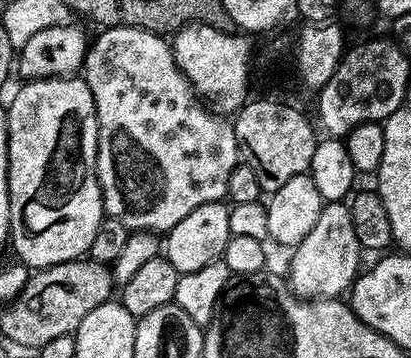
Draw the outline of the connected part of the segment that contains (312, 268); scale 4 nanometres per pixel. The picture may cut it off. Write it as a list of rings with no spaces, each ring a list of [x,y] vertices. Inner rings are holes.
[[[324,202],[321,217],[317,225],[290,252],[291,268],[285,271],[285,278],[294,294],[300,299],[339,299],[350,292],[352,283],[360,274],[359,255],[361,248],[357,241],[357,232],[353,229],[353,217],[346,202]]]

